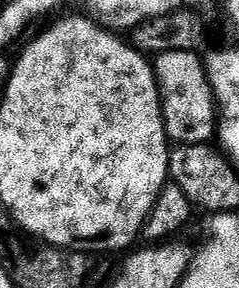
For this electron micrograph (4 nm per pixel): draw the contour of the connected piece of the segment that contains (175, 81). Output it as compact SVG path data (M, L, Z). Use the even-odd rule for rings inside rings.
M192 49L159 52L153 62L163 109L164 131L172 141L200 141L216 131L216 102L205 64Z

